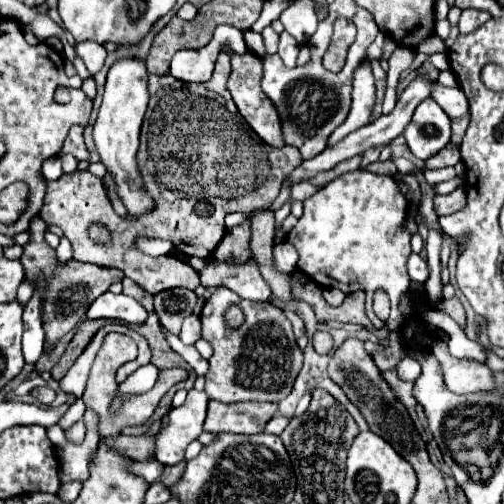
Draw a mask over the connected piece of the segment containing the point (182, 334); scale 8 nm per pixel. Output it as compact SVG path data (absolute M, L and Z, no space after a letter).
M189 315L185 321L183 321L183 327L179 331L179 339L185 343L185 345L195 345L195 341L201 337L201 321L197 315Z

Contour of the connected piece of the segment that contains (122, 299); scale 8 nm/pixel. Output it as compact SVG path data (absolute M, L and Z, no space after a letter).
M107 291L101 297L97 297L87 311L87 319L101 319L101 317L135 325L135 323L147 321L147 311L143 309L143 305L139 301L135 301L131 297L127 297L123 293L113 295Z

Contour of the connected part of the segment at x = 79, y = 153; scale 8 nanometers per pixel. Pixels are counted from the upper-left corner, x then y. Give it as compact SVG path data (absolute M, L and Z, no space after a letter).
M73 125L59 155L65 155L65 153L71 153L73 157L77 157L79 161L85 161L89 159L89 149L85 147L85 141L83 141L83 127L81 125Z

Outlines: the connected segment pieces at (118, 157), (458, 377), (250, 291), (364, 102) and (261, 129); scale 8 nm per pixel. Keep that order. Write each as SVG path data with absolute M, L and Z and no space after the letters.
M135 57L119 59L111 65L107 73L103 103L99 107L97 121L93 125L93 139L101 155L101 163L115 177L119 197L123 199L127 211L135 217L143 215L145 211L153 207L153 199L143 189L143 181L141 181L137 161L135 161L135 153L139 147L139 129L143 123L143 115L147 111L147 101L149 101L149 91L147 91L145 61L135 59Z
M433 341L429 347L433 355L439 359L443 367L445 385L453 393L473 393L473 391L491 391L493 389L493 377L491 369L479 361L473 359L457 359L449 353L447 343Z
M217 261L215 267L207 267L201 275L201 285L205 287L229 287L243 299L251 301L271 301L273 293L259 273L259 267L251 261L235 265L233 261Z
M367 59L367 61L363 61L363 65L359 65L359 69L355 71L355 77L353 77L351 111L349 111L345 123L331 133L327 147L339 143L339 139L349 135L351 131L367 125L371 111L373 111L373 105L375 105L375 79L371 75L371 67L369 67L369 59Z
M231 53L231 77L229 77L229 91L233 95L233 101L239 109L239 113L245 117L245 121L251 125L251 129L267 143L273 147L283 147L283 135L281 135L281 121L277 115L275 105L271 103L269 97L265 97L265 93L261 91L259 83L261 83L261 59L255 53L245 53L245 55L237 55Z

